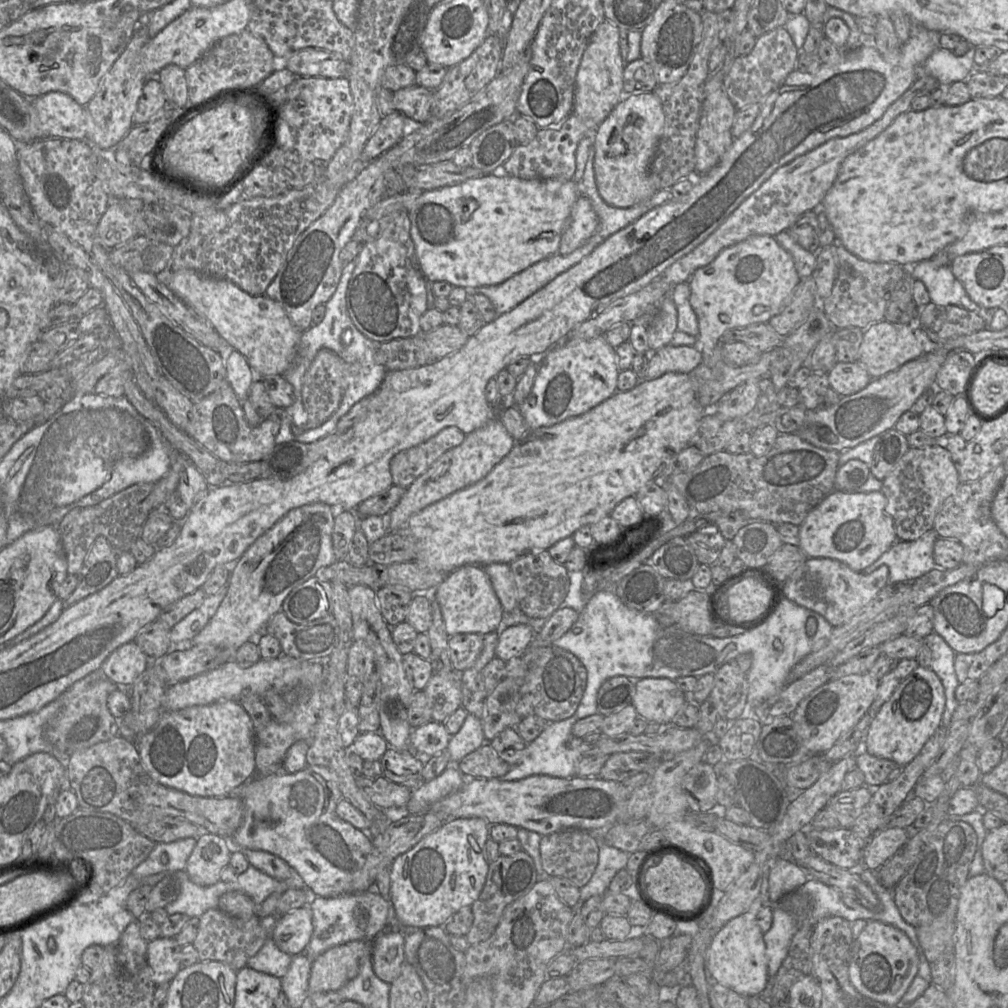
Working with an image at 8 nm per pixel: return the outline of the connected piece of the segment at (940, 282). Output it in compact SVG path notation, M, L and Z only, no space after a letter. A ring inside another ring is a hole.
M922 260L911 266L911 275L924 283L934 304L963 307L978 314L987 327L990 324L995 308L985 308L972 301L950 265L936 265L933 260Z

